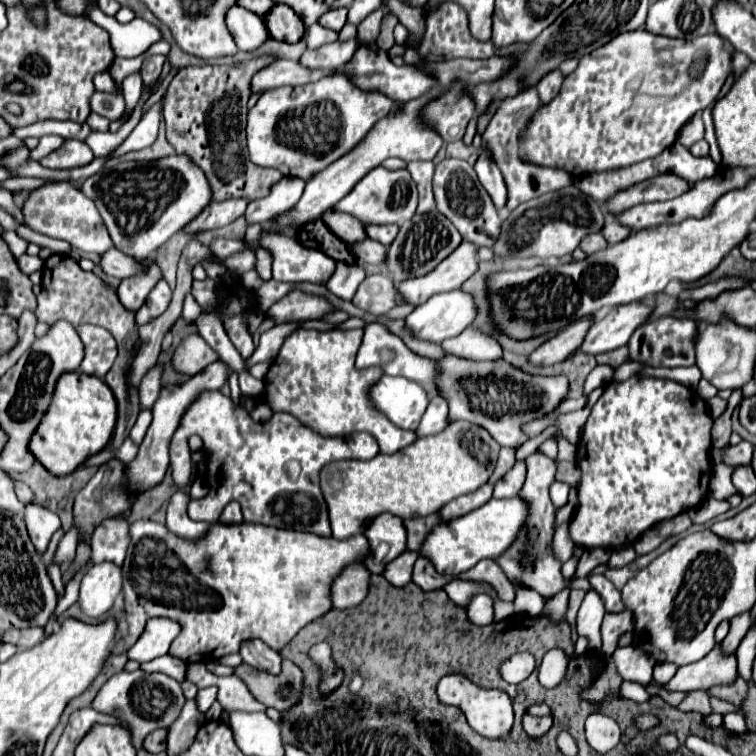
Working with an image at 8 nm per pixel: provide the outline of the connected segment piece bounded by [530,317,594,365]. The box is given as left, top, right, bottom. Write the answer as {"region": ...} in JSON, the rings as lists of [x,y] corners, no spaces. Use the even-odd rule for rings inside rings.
{"region":[[[594,317],[580,319],[580,321],[572,323],[572,325],[568,325],[566,329],[558,331],[552,339],[544,341],[530,355],[532,363],[538,363],[538,365],[554,365],[554,363],[564,361],[568,355],[572,355],[584,343],[584,337],[586,337],[588,329],[592,327],[592,321],[594,321]]]}

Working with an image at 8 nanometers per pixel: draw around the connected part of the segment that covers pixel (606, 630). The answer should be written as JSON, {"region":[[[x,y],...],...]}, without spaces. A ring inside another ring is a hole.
{"region":[[[606,613],[604,623],[602,623],[600,655],[610,657],[618,647],[618,639],[624,633],[632,633],[632,629],[634,629],[632,613]]]}

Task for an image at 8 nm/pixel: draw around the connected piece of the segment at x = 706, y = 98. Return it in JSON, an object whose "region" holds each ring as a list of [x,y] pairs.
{"region":[[[646,29],[620,33],[606,47],[600,47],[596,53],[582,57],[576,71],[564,79],[558,97],[554,97],[552,103],[538,107],[520,141],[522,157],[542,167],[566,169],[574,177],[652,159],[676,141],[680,129],[686,125],[686,121],[692,119],[696,111],[702,111],[714,103],[726,77],[734,69],[732,53],[734,49],[728,45],[728,41],[716,33],[696,37],[696,41],[668,39],[648,33]]]}

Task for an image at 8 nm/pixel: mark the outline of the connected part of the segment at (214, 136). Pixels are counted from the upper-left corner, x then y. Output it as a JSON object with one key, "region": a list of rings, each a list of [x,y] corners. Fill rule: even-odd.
{"region":[[[260,55],[250,61],[230,63],[230,65],[184,67],[176,73],[176,77],[166,89],[166,95],[164,95],[166,139],[178,155],[188,155],[190,161],[196,163],[204,171],[204,175],[208,177],[208,183],[212,183],[214,201],[224,201],[230,197],[248,197],[248,199],[266,197],[268,189],[282,177],[282,173],[276,169],[264,169],[264,167],[254,165],[248,159],[248,149],[246,149],[246,113],[248,113],[246,105],[252,95],[250,81],[264,65],[270,65],[272,61],[274,61],[272,55]]]}

